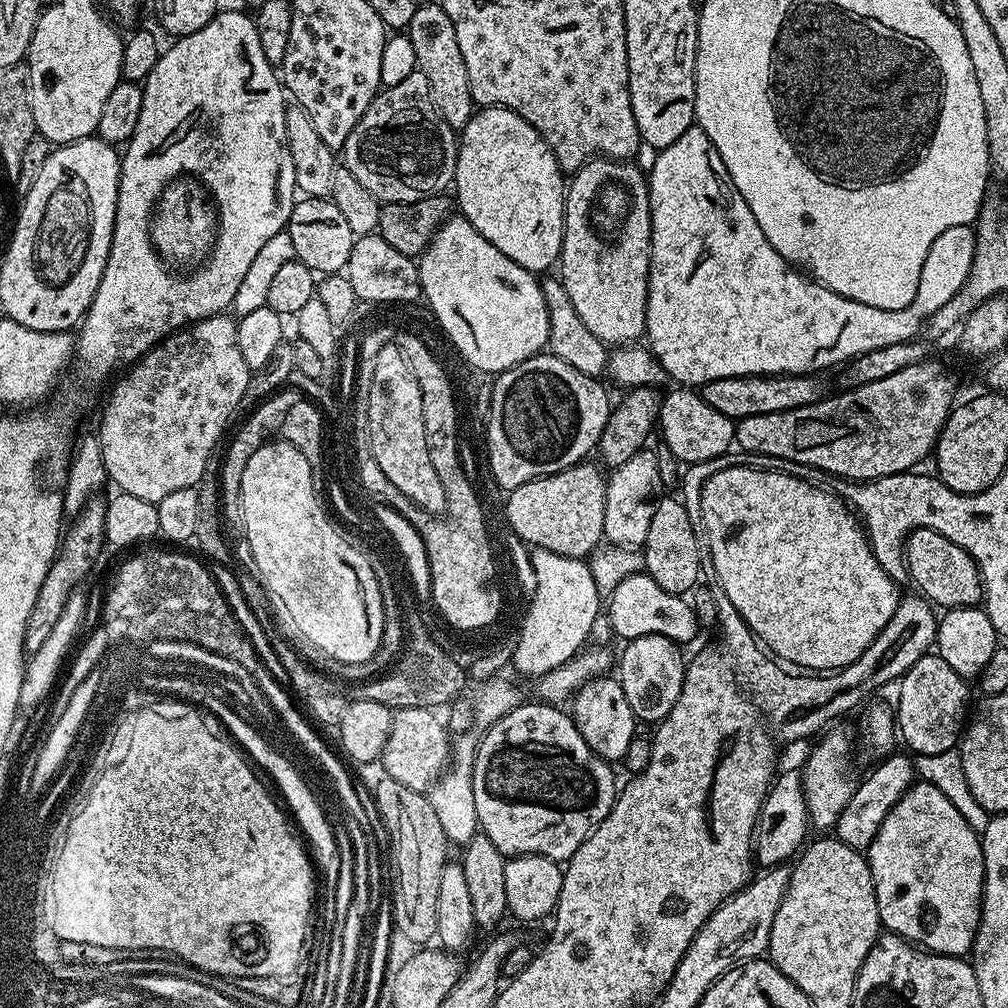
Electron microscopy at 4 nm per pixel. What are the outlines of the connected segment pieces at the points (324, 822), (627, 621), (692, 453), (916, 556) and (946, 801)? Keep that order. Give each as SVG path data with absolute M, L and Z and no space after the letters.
M206 696L203 707L210 708L228 728L229 732L234 736L233 741L249 756L249 759L259 768L259 766L267 772L274 780L279 792L282 794L285 807L289 810L293 821L300 826L299 831L312 842L317 856L321 862L317 863L319 899L320 896L324 903L331 905L333 903L333 892L337 886L337 879L340 874L339 847L334 839L334 831L331 822L329 823L323 810L319 797L313 794L307 782L302 778L301 774L294 768L293 764L286 758L282 758L281 754L272 750L271 746L264 740L260 734L252 734L253 727L244 719L236 717L234 710L229 703L224 700Z
M645 572L628 575L612 589L608 599L610 604L606 606L606 618L608 616L613 630L622 640L658 634L676 643L686 644L700 631L691 603L677 593L662 590Z
M674 388L674 391L664 394L657 419L658 430L661 430L667 448L685 465L723 456L735 443L735 421L714 410L697 391L690 388Z
M926 528L911 532L904 541L904 564L908 568L908 580L920 587L919 595L933 605L941 604L941 609L975 607L983 599L983 584L976 563L942 533Z
M923 782L913 783L908 792L902 794L902 798L890 810L890 814L886 814L874 842L868 847L866 859L872 871L880 922L891 935L900 936L908 943L915 944L929 952L939 952L942 956L964 958L971 953L972 943L976 940L976 931L980 925L980 901L984 895L984 855L980 845L980 836L968 825L966 818L962 818L962 814L954 810L954 802L950 802L950 798L942 794L942 790L934 790L934 786Z

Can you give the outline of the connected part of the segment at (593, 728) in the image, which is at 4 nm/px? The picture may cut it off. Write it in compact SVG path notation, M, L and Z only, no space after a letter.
M606 675L583 684L570 701L570 715L594 754L609 762L623 761L627 746L637 735L638 721L630 710L630 702L626 702L626 694L622 694L619 679Z

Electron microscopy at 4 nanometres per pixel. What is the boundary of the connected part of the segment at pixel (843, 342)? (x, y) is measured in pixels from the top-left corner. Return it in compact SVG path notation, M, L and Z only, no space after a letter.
M693 126L686 130L686 134L682 134L682 138L678 138L678 142L674 142L670 146L659 149L655 153L656 161L652 164L652 172L647 173L648 177L648 193L650 194L650 222L652 223L652 253L650 254L650 274L648 275L648 297L646 298L646 326L644 327L646 333L646 344L650 349L653 356L664 369L666 374L680 386L703 386L709 384L712 380L718 378L734 378L735 376L806 376L809 374L823 373L823 368L832 368L835 364L838 366L849 362L860 355L866 354L878 347L892 346L894 343L906 343L908 341L915 341L921 335L921 328L927 322L932 314L937 313L942 306L946 306L946 302L950 298L954 298L961 290L962 284L966 282L967 275L970 274L971 260L974 258L974 250L976 246L975 236L976 230L973 225L967 224L966 226L950 226L950 230L942 230L942 234L938 234L938 238L934 238L934 242L930 246L930 254L928 255L927 262L922 266L922 278L920 279L920 289L914 298L914 302L910 302L910 306L906 306L902 310L878 310L874 306L866 306L862 302L854 302L850 298L840 296L834 290L830 290L821 284L815 278L809 278L803 271L797 270L788 261L782 258L782 254L778 254L778 250L774 250L774 246L770 246L770 242L766 238L766 234L762 234L762 226L758 226L758 218L754 218L754 214L750 214L750 206L746 206L746 198L742 198L742 194L738 194L738 190L734 186L734 182L730 178L730 174L726 170L726 162L722 162L722 154L718 154L718 150L714 150L714 142L710 142L710 138L705 134L699 126Z

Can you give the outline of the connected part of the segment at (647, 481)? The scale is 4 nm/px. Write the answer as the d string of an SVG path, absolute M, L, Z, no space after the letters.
M648 451L636 452L634 458L622 462L622 466L611 469L607 477L604 540L609 545L640 550L646 542L646 534L650 534L650 518L652 517L650 501L657 495L655 492L660 488L660 460L654 453Z

